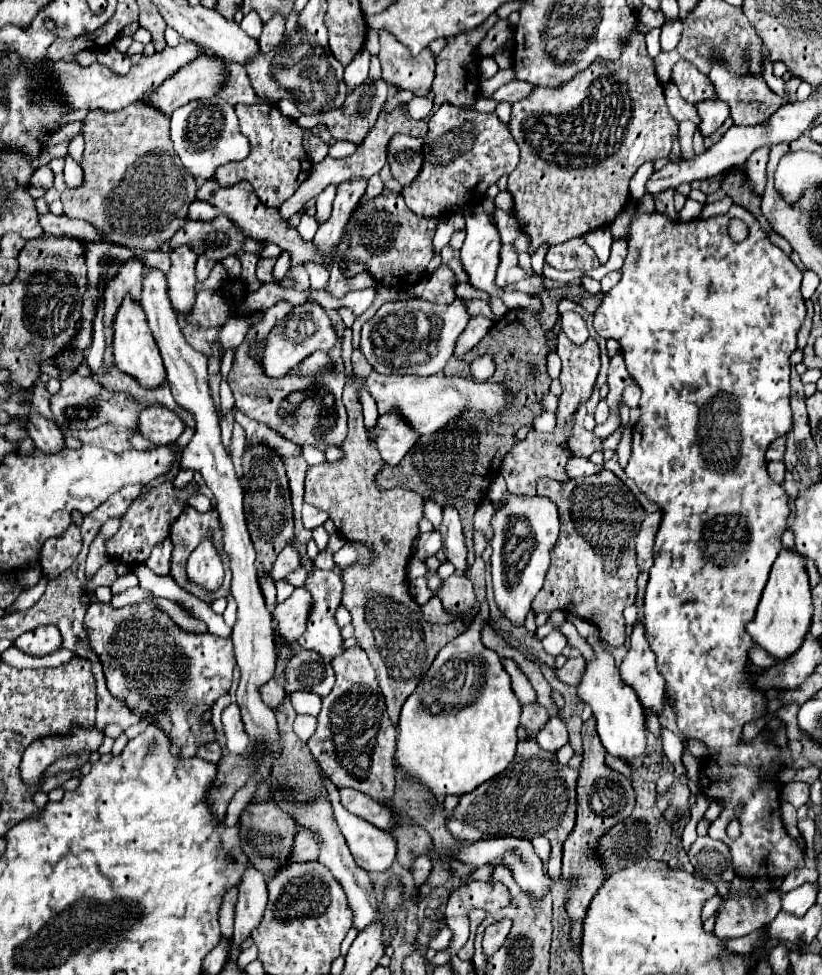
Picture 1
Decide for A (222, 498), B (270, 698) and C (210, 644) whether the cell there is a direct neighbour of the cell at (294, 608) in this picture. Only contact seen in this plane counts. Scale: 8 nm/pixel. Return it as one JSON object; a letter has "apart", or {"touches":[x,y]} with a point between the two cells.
{"A":{"touches":[273,620]},"B":"apart","C":"apart"}

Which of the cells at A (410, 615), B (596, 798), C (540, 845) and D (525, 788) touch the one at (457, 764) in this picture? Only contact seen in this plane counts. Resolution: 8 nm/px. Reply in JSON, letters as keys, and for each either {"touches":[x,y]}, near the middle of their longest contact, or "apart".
{"A":{"touches":[426,673]},"B":"apart","C":"apart","D":{"touches":[480,784]}}

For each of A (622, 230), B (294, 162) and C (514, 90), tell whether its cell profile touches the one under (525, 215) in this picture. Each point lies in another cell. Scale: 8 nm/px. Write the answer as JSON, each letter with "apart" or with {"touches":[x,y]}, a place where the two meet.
{"A":{"touches":[615,218]},"B":"apart","C":{"touches":[526,97]}}

